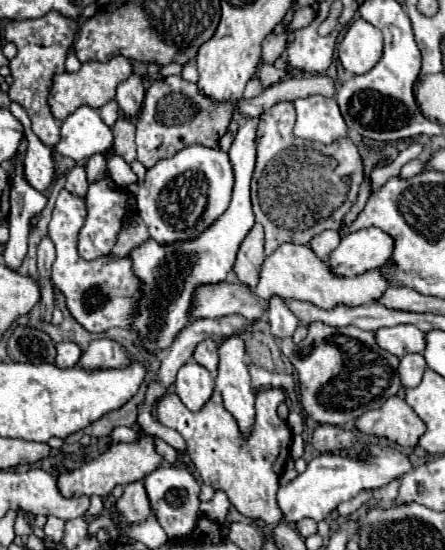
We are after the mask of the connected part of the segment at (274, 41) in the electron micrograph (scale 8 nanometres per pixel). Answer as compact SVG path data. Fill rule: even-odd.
M268 34L262 42L262 64L274 64L274 60L286 50L286 34Z

